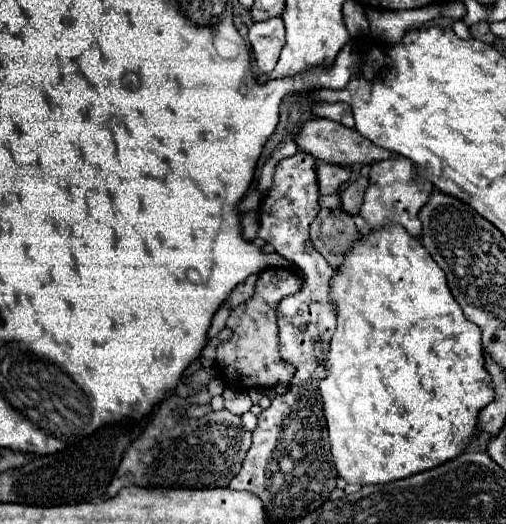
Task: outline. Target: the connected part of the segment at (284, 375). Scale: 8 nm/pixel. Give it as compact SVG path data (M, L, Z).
M267 268L259 274L255 294L243 302L241 306L233 308L227 326L235 332L229 342L221 342L217 346L215 366L223 378L223 382L233 390L253 390L253 388L273 388L277 384L289 384L295 366L287 364L279 356L279 342L277 342L277 314L275 308L283 296L295 294L301 290L301 278L295 276L285 268Z

